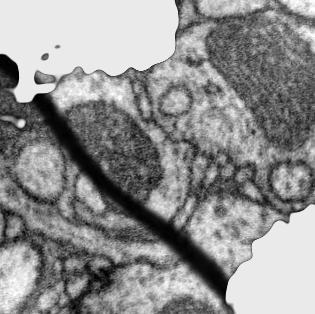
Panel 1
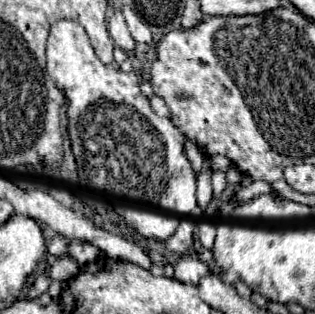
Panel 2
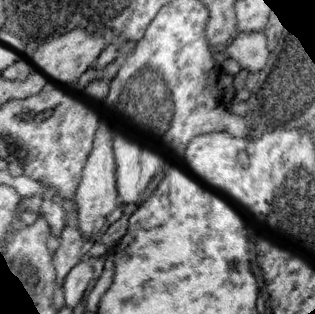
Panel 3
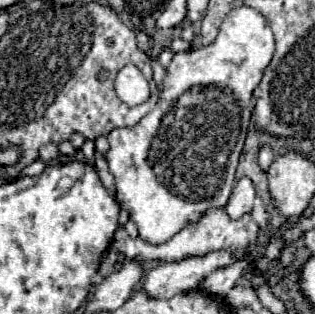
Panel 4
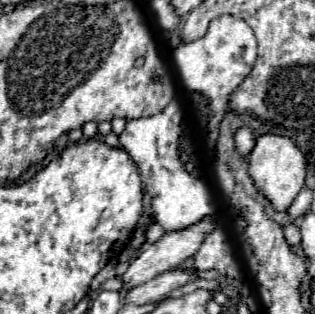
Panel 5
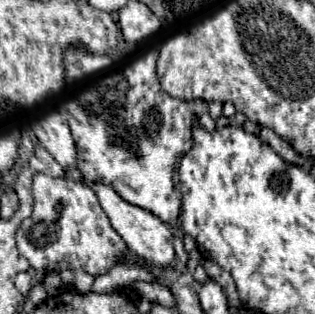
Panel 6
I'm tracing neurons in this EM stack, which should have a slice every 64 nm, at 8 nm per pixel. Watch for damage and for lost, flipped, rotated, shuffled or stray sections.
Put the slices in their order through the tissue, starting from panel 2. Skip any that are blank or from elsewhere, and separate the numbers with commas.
2, 1, 4, 5, 3, 6

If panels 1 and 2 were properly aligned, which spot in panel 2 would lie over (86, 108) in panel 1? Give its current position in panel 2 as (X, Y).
(95, 101)

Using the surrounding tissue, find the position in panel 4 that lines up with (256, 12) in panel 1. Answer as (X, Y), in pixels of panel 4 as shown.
(49, 1)

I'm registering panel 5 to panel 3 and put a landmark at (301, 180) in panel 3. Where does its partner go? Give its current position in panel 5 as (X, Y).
(99, 27)

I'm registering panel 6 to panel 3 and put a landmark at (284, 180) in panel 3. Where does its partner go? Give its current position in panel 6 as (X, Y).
(226, 18)

